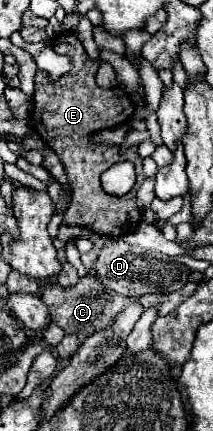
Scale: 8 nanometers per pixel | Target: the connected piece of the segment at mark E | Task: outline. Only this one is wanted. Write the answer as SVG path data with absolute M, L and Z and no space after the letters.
M63 31L59 39L53 41L53 49L59 55L67 55L71 59L71 71L61 75L57 81L49 79L49 73L37 71L35 75L35 109L33 109L33 127L41 135L41 139L59 155L65 175L71 183L71 205L63 217L65 225L79 225L87 227L93 233L107 235L107 237L121 237L129 229L137 227L141 221L141 211L135 203L135 189L129 191L123 197L109 195L101 187L101 173L111 167L117 161L133 161L137 169L137 185L139 187L145 179L143 173L143 159L137 153L137 147L129 149L127 153L119 153L117 145L95 145L87 141L87 135L105 129L115 127L117 123L129 121L129 117L135 111L133 101L123 89L101 89L95 83L95 73L99 69L97 63L87 59L83 45L75 37L75 33Z

